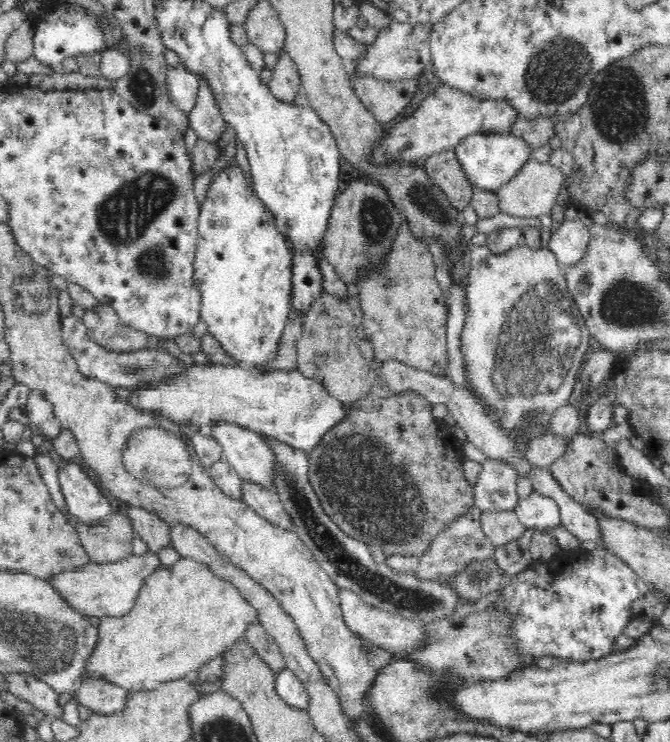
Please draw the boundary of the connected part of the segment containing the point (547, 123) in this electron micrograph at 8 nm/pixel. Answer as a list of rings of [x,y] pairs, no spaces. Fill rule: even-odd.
[[[537,115],[534,119],[519,117],[511,132],[524,139],[534,150],[549,144],[555,134],[555,122],[550,115]]]

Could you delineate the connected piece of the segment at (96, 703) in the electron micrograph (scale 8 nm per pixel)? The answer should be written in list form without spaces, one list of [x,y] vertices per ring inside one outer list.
[[[85,669],[77,679],[73,697],[91,712],[110,714],[126,706],[127,690]]]

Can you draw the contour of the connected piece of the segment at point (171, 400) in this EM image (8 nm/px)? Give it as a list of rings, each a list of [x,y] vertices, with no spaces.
[[[192,365],[191,369],[187,370],[186,376],[178,377],[169,383],[152,385],[151,388],[138,390],[131,393],[126,401],[144,412],[162,410],[168,419],[177,424],[195,422],[198,426],[206,426],[214,420],[215,422],[223,420],[253,432],[262,430],[263,434],[275,436],[284,444],[308,451],[316,448],[328,431],[342,423],[348,412],[346,402],[342,402],[332,395],[323,383],[306,378],[298,369],[262,373],[262,371],[246,365]]]

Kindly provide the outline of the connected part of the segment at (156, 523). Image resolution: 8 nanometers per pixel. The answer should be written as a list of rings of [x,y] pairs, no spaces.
[[[128,503],[126,516],[131,520],[134,534],[147,544],[152,553],[158,554],[162,546],[170,543],[168,523],[157,514],[148,512],[141,506]]]

